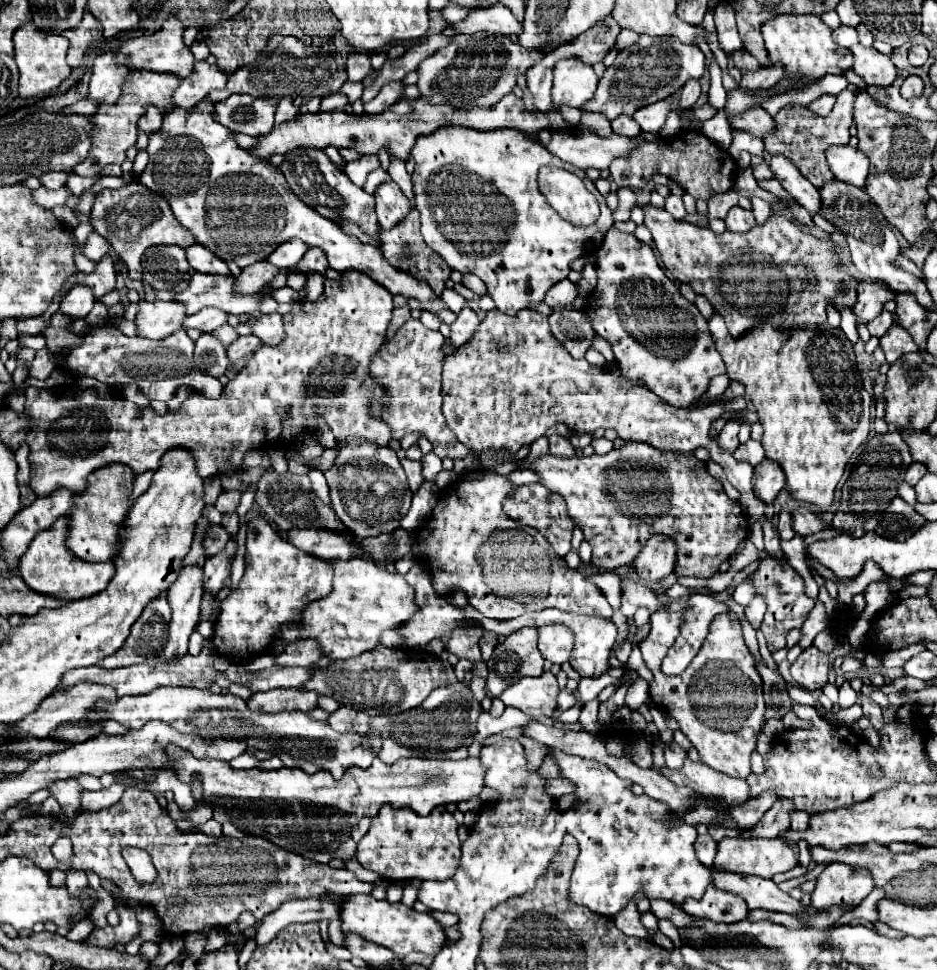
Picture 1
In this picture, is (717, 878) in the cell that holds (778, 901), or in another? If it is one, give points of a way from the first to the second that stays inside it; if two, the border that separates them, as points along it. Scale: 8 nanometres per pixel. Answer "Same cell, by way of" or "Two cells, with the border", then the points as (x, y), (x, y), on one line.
Same cell, by way of (748, 889)

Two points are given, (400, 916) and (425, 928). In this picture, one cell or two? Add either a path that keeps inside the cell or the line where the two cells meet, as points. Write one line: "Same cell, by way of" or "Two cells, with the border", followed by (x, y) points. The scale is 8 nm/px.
Same cell, by way of (411, 926)

